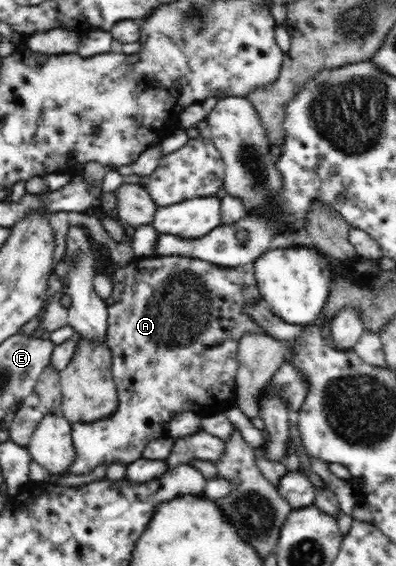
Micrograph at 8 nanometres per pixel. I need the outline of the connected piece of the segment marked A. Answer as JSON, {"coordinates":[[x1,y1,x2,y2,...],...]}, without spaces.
{"coordinates":[[167,255,166,257,143,257,143,260,137,260,137,262,129,262,127,268,121,268,115,276,117,284,115,284,115,290,113,294,109,295,109,298,104,300,106,309,108,312,107,317,107,340,106,344,111,349,111,372,113,374,114,381,116,382,116,391,118,392,118,407,115,412,108,417,97,419,96,421,77,421,72,423,72,439,75,447,75,461,71,464,70,469,63,475,61,474,46,474,46,482,52,482,56,484,56,480,59,477,66,478,67,475,87,474,94,468,97,468,99,464,111,465,113,462,122,462,123,464,129,464,130,462,139,460,142,457,143,449,155,439,168,436,167,424,177,413,185,411,191,411,200,415,206,415,213,412,222,412,223,408,227,406,225,402,231,402,235,400,235,376,237,376,237,350,239,341,245,336,245,334,253,333,263,335,261,325,245,313,245,306,247,304,253,304,258,302,265,304,261,293,259,293,259,287,257,281,255,281,255,273,252,270,252,265,243,267,224,267,213,264,196,258,187,258,177,255]]}

